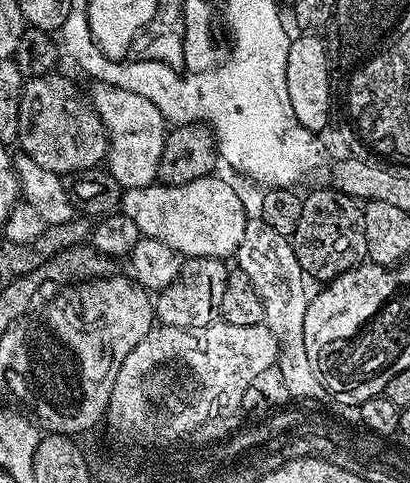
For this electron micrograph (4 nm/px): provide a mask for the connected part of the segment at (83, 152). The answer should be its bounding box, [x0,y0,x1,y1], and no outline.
[16,71,109,175]

